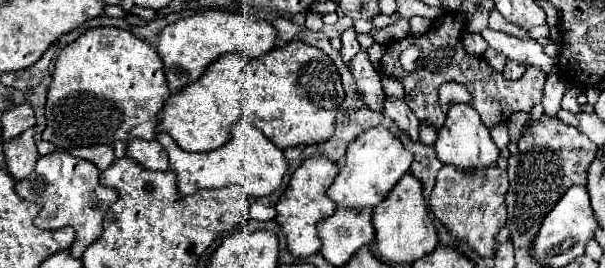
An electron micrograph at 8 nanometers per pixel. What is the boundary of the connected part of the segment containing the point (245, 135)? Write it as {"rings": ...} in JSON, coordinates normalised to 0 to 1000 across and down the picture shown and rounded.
{"rings":[[[407,444],[387,459],[383,519],[374,541],[344,571],[307,571],[278,496],[261,496],[258,519],[271,541],[281,586],[281,631],[294,653],[294,713],[301,728],[321,720],[324,705],[354,705],[387,687],[397,694],[400,720],[410,735],[445,731],[466,690],[466,660],[476,631],[469,563],[453,549],[453,534],[446,534],[446,519],[440,519],[433,489],[426,489]]]}

